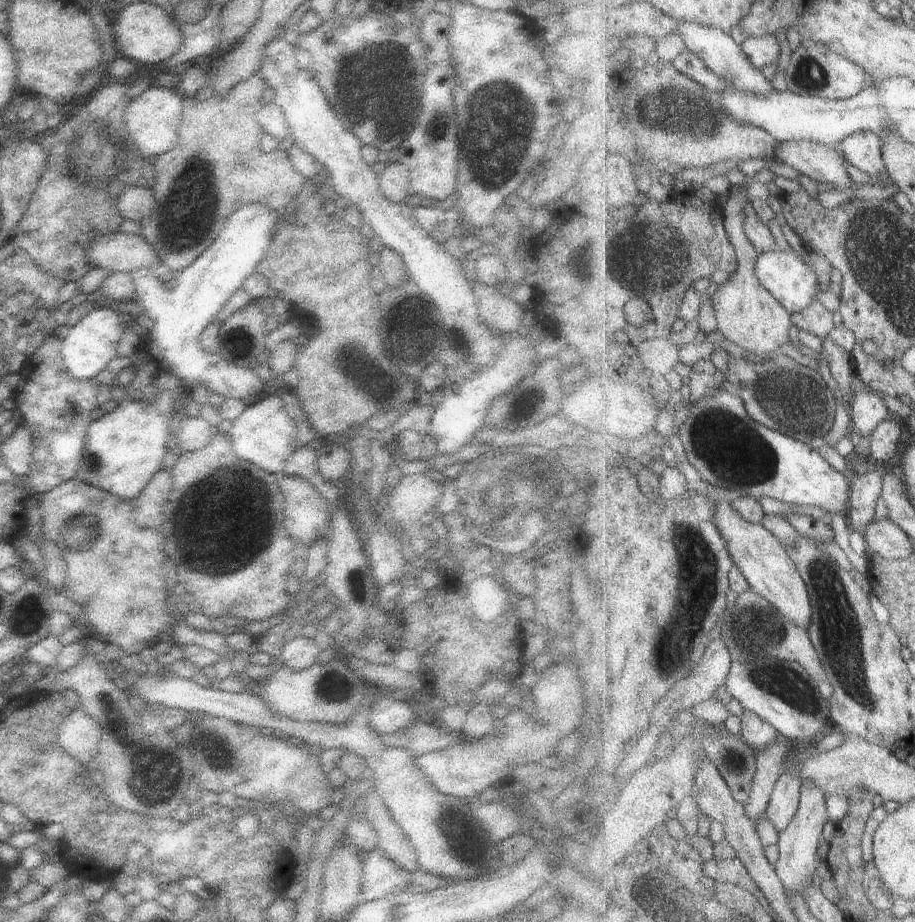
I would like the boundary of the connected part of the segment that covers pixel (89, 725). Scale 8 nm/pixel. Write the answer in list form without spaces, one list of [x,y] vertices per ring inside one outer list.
[[[78,706],[61,722],[57,743],[85,766],[99,749],[101,734],[101,728]]]

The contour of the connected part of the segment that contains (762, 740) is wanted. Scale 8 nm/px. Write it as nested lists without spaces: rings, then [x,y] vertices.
[[[744,711],[741,720],[740,738],[754,750],[767,748],[781,737],[771,724],[764,722],[757,714]]]

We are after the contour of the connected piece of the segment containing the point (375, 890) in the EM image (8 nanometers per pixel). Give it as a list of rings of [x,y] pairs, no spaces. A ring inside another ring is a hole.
[[[378,847],[362,854],[362,874],[360,877],[361,900],[376,900],[387,894],[407,891],[411,874],[398,866]]]

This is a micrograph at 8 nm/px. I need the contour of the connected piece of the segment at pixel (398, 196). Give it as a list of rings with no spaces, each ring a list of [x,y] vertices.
[[[387,162],[385,169],[378,174],[378,188],[382,196],[385,196],[390,202],[401,203],[410,193],[410,177],[406,167],[401,162]]]

